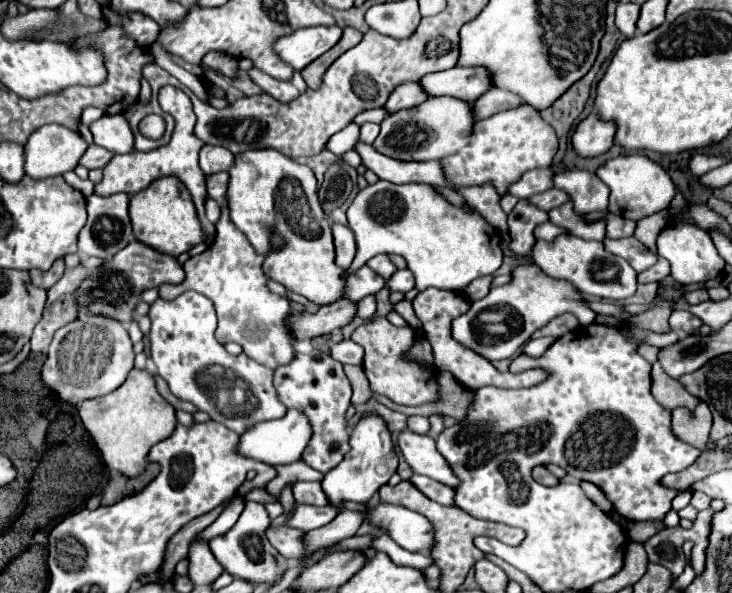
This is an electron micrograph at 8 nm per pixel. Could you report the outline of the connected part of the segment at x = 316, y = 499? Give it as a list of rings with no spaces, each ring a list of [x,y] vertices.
[[[298,481],[292,491],[294,491],[294,499],[296,499],[298,505],[300,503],[316,505],[316,507],[328,505],[328,499],[326,499],[318,481]]]

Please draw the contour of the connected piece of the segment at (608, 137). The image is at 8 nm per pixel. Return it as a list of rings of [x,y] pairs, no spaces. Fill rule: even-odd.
[[[592,111],[576,127],[572,135],[572,145],[582,157],[594,157],[612,147],[614,135],[616,135],[616,123],[604,121],[598,117],[596,111]]]

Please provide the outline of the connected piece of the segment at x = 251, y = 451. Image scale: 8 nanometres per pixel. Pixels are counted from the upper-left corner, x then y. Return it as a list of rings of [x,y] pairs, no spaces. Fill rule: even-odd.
[[[290,409],[282,419],[264,421],[264,423],[248,429],[248,433],[244,433],[240,437],[240,451],[248,453],[248,457],[258,459],[268,465],[286,465],[286,463],[294,463],[302,457],[302,451],[306,449],[310,437],[312,437],[310,419],[298,409]]]

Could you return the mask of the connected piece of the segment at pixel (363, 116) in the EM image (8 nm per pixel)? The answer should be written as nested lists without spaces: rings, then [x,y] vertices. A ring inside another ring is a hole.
[[[374,109],[374,111],[364,111],[364,113],[360,113],[354,121],[356,121],[358,125],[362,125],[362,123],[366,123],[366,121],[380,123],[386,115],[388,115],[388,111],[386,111],[386,109]]]

